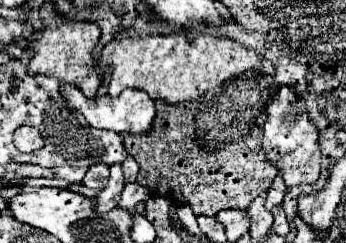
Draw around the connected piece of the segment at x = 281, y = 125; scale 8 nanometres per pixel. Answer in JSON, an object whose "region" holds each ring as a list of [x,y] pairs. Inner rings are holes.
{"region":[[[281,86],[281,88],[273,94],[273,98],[269,100],[269,104],[267,104],[269,116],[267,116],[267,122],[265,122],[265,126],[263,126],[263,132],[265,132],[265,136],[263,136],[263,150],[267,152],[267,160],[269,160],[271,164],[275,164],[275,166],[279,168],[279,172],[283,174],[283,180],[285,180],[287,186],[307,184],[307,182],[313,184],[313,182],[317,182],[319,170],[321,170],[319,128],[311,122],[307,106],[303,106],[299,100],[301,100],[301,98],[293,92],[291,86]]]}

